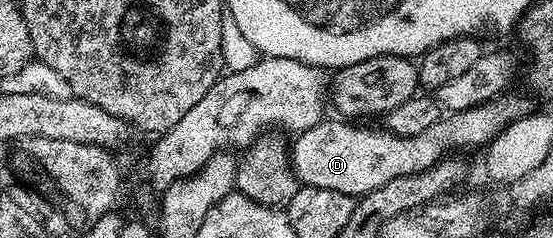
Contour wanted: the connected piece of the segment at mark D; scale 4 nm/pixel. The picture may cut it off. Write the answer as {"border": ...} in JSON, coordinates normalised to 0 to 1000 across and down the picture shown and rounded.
{"border":[[[904,399],[895,412],[893,424],[879,424],[873,441],[859,441],[852,458],[843,458],[832,475],[808,475],[801,483],[794,508],[783,517],[779,534],[770,534],[769,550],[759,563],[747,567],[745,576],[722,576],[714,559],[694,550],[691,538],[680,534],[680,542],[646,542],[644,521],[629,517],[620,500],[606,500],[613,508],[597,508],[597,500],[586,500],[573,513],[566,534],[559,534],[559,550],[539,563],[524,597],[523,609],[523,689],[526,697],[526,723],[532,727],[535,752],[542,761],[548,777],[557,777],[559,786],[588,786],[588,803],[617,803],[624,819],[631,819],[638,832],[658,828],[667,803],[675,803],[682,786],[696,786],[696,769],[703,769],[703,752],[718,752],[725,735],[743,735],[747,727],[759,727],[769,718],[776,702],[783,702],[792,676],[799,676],[803,660],[821,647],[825,634],[837,634],[830,626],[866,626],[872,630],[875,618],[888,605],[888,588],[901,567],[906,546],[917,525],[926,525],[935,500],[953,487],[955,475],[962,471],[964,441],[960,441],[962,412],[953,408],[915,408],[917,399]]]}

